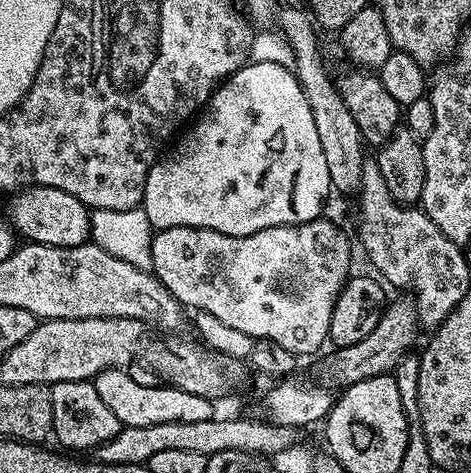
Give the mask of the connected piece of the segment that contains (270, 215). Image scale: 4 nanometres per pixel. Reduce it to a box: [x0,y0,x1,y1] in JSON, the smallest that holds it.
[143,62,331,236]

